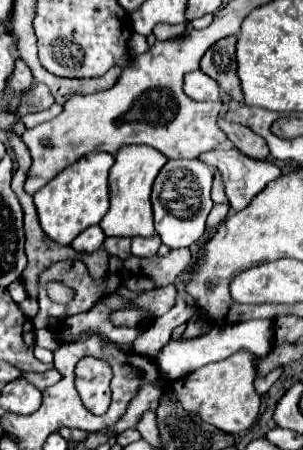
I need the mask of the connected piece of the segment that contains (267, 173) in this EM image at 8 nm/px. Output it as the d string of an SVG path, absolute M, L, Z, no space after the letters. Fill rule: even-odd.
M216 149L210 153L202 153L200 161L210 167L216 167L222 173L226 197L234 211L246 209L250 201L280 175L280 169L272 161L250 161L250 157L242 157L236 149Z

